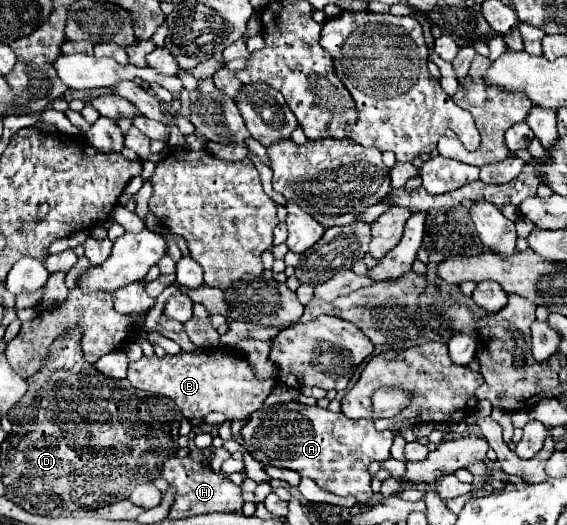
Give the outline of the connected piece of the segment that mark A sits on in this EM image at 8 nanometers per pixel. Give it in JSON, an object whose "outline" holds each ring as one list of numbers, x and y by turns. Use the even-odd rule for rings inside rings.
{"outline":[[290,401,254,413,246,421,242,437,256,461,294,469,300,477,308,477,340,497,352,495,358,503,368,503,374,493,366,467,370,461,390,459,390,447,396,435,394,431,374,431,372,419,348,419,342,413],[252,423,256,423,256,427,252,427]]}

